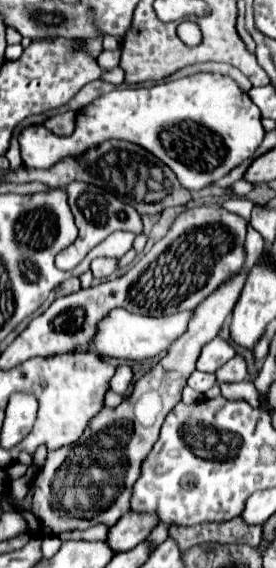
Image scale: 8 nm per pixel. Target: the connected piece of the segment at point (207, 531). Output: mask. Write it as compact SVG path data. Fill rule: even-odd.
M236 516L232 520L224 522L204 522L194 528L184 526L172 526L170 538L182 546L182 550L202 544L202 542L222 542L222 544L258 544L260 542L260 524L246 524L242 516Z

